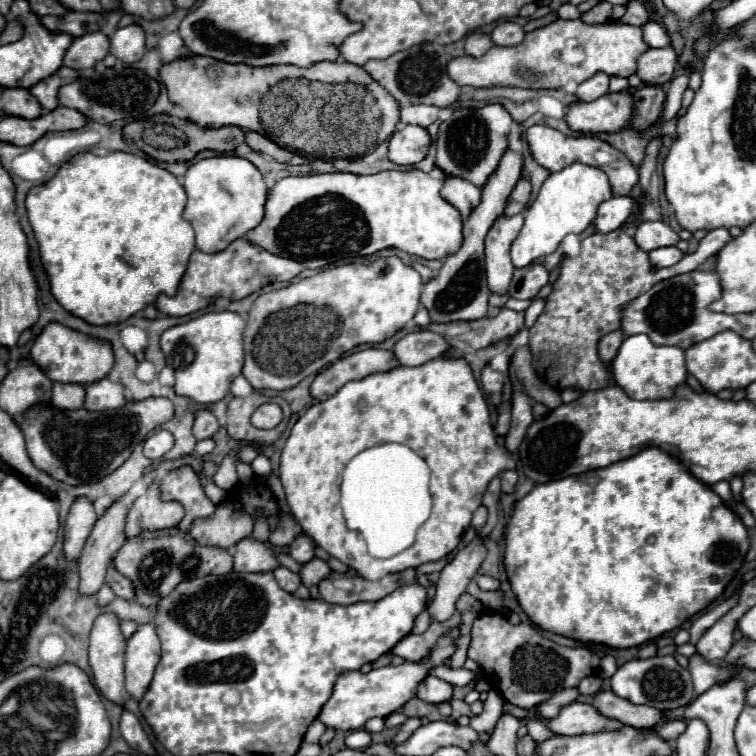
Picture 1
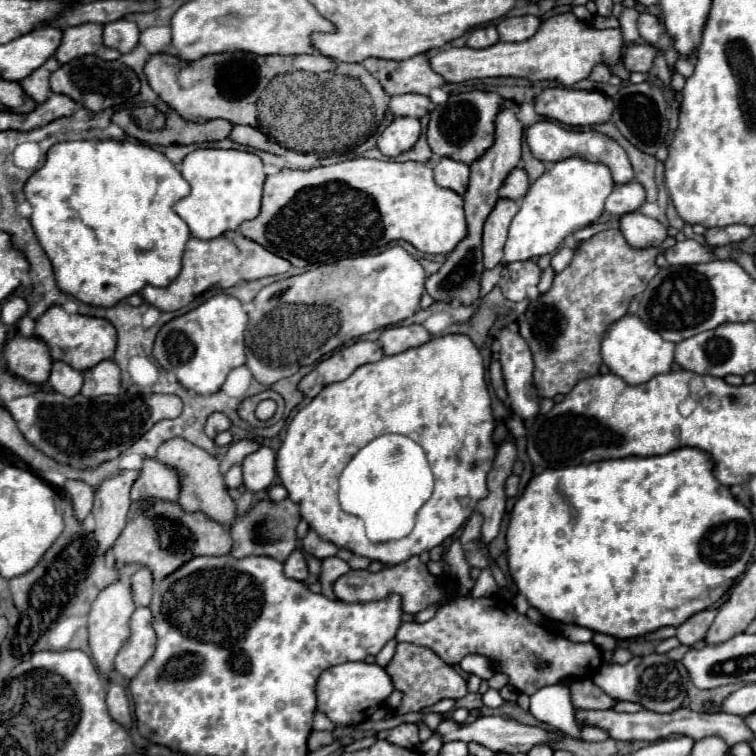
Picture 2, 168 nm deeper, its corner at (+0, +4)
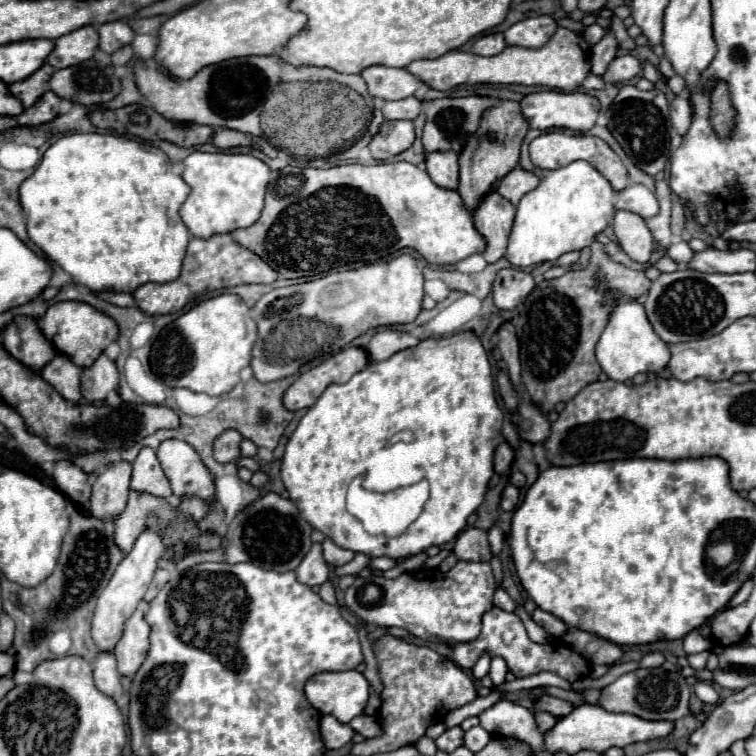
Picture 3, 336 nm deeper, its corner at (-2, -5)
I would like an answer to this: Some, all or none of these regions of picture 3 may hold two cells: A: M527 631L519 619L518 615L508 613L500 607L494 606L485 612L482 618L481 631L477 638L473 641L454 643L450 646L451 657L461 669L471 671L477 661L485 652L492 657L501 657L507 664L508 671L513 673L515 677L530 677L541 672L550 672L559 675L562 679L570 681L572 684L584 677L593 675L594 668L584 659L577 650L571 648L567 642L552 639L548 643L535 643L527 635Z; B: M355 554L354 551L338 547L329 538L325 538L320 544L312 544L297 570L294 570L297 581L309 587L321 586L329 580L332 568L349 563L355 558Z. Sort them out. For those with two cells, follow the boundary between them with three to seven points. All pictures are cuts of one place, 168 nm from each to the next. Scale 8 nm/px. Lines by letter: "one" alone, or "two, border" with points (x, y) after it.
A: one
B: two, border (320, 543), (321, 555), (331, 568)

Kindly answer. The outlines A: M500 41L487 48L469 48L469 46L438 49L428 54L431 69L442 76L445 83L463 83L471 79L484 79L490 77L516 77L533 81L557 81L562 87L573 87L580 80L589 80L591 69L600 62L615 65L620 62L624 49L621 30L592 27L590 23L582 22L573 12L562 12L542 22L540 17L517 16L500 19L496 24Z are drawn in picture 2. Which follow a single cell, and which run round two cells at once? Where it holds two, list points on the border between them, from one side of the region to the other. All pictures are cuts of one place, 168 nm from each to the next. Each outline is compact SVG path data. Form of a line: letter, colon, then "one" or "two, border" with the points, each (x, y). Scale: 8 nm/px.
A: two, border (542, 22), (536, 32), (525, 39), (520, 41), (500, 41)

